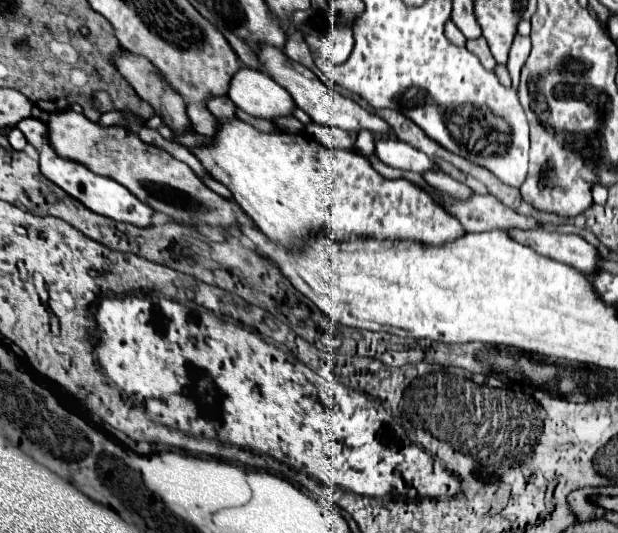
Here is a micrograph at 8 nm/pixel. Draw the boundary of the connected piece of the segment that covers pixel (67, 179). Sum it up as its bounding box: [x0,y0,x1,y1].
[16,117,152,227]

